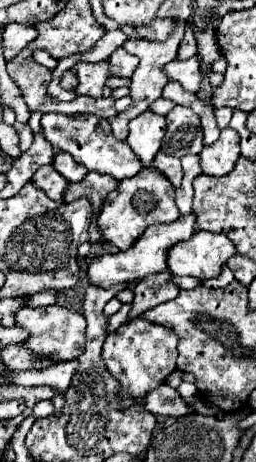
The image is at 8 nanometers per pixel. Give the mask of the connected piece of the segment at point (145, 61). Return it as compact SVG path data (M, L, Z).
M178 21L178 25L174 27L172 35L164 42L139 39L135 41L128 40L122 45L128 53L134 53L134 55L140 59L140 63L138 63L138 67L136 67L136 71L134 71L134 75L132 75L132 83L130 83L132 105L130 105L126 111L122 111L122 113L118 113L116 117L110 119L112 133L114 133L116 139L122 139L122 141L124 141L124 139L126 139L126 131L128 131L128 123L130 123L134 117L138 117L138 113L144 113L144 111L150 107L150 103L154 103L154 101L162 95L162 89L164 89L164 85L168 83L166 75L162 75L162 67L164 67L166 63L170 63L170 61L176 59L178 45L180 45L182 35L184 35L184 25L186 25L184 21Z

